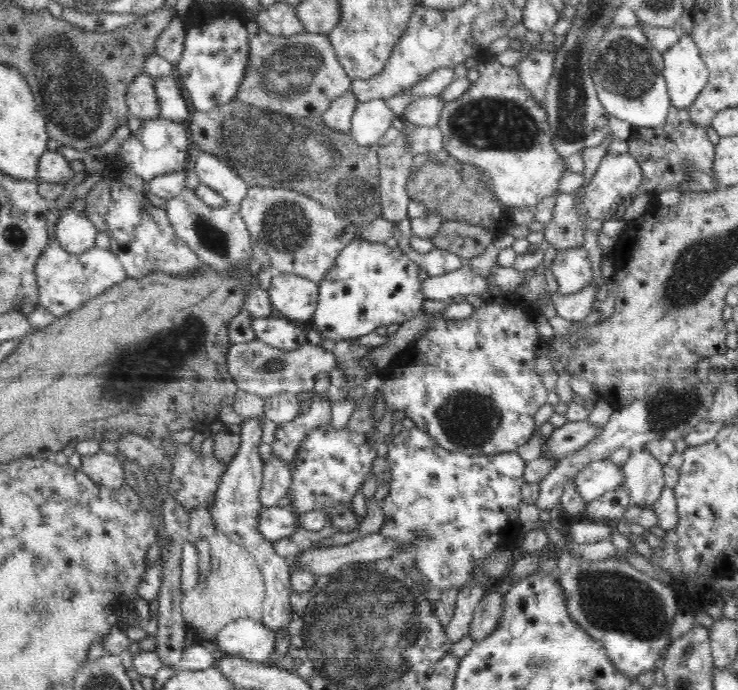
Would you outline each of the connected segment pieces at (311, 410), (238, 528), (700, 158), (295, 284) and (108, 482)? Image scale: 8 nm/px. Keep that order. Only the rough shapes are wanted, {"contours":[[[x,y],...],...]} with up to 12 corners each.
{"contours":[[[327,391],[278,424],[273,454],[292,466],[311,430],[330,424]],[[264,416],[241,421],[241,444],[211,511],[258,563],[262,622],[287,629],[287,558],[258,531]],[[687,110],[633,128],[642,190],[714,192],[715,146]],[[274,276],[267,291],[283,317],[311,325],[318,283]],[[100,450],[82,457],[80,470],[114,490],[124,486],[123,464]]]}

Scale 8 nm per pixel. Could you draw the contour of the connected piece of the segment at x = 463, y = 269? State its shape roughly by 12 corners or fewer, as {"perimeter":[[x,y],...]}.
{"perimeter":[[468,263],[422,282],[424,298],[481,296],[491,285]]}

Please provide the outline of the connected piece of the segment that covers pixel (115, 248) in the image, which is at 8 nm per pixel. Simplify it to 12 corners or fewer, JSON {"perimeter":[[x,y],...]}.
{"perimeter":[[114,178],[110,250],[128,277],[202,264],[167,212]]}

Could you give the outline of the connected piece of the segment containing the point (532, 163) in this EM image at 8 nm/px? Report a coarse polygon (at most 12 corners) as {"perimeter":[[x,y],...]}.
{"perimeter":[[485,52],[442,108],[443,149],[502,205],[534,209],[568,172],[544,102]]}

